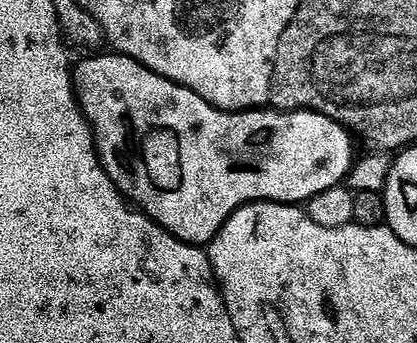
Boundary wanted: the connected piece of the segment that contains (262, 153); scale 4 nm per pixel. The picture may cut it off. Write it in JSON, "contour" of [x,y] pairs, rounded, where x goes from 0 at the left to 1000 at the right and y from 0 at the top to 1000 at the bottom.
{"contour":[[[264,155],[266,160],[228,160],[221,172],[199,172],[187,187],[185,181],[175,195],[175,239],[180,245],[180,286],[189,292],[189,315],[199,321],[199,338],[206,341],[211,359],[218,362],[218,379],[228,399],[228,434],[237,446],[237,469],[247,478],[247,487],[257,496],[257,510],[276,534],[281,548],[293,566],[297,580],[312,586],[331,612],[341,615],[355,638],[369,644],[381,662],[391,662],[415,691],[424,691],[436,708],[463,708],[470,714],[496,714],[504,711],[506,700],[516,694],[516,682],[525,676],[532,662],[549,644],[549,633],[559,624],[571,603],[583,601],[588,592],[695,592],[700,598],[727,598],[734,595],[739,580],[760,574],[760,563],[779,563],[779,551],[799,551],[801,545],[815,542],[842,507],[842,478],[851,472],[856,461],[856,443],[851,429],[842,420],[847,408],[844,385],[835,382],[832,373],[823,370],[813,359],[803,359],[789,341],[779,341],[770,329],[758,324],[739,324],[734,318],[722,324],[664,324],[657,318],[614,318],[607,324],[532,324],[528,312],[516,312],[508,300],[494,300],[477,274],[468,265],[453,262],[451,254],[436,254],[424,248],[415,236],[405,236],[396,224],[386,224],[376,213],[367,213],[348,190],[338,190],[326,172],[312,172],[297,160],[283,155]]]}

